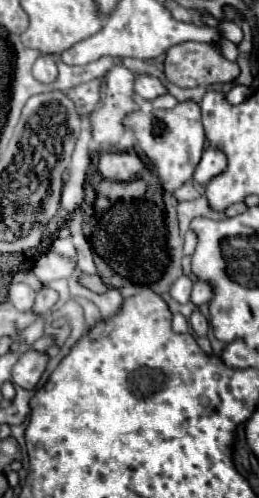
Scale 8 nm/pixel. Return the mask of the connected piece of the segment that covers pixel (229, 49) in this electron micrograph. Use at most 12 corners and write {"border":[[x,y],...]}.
{"border":[[228,39],[218,41],[218,51],[226,59],[238,57],[238,47]]}

